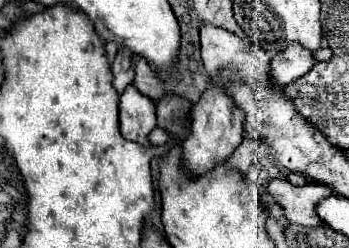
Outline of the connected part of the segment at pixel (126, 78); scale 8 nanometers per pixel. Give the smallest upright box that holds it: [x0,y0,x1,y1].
[112,55,134,93]

